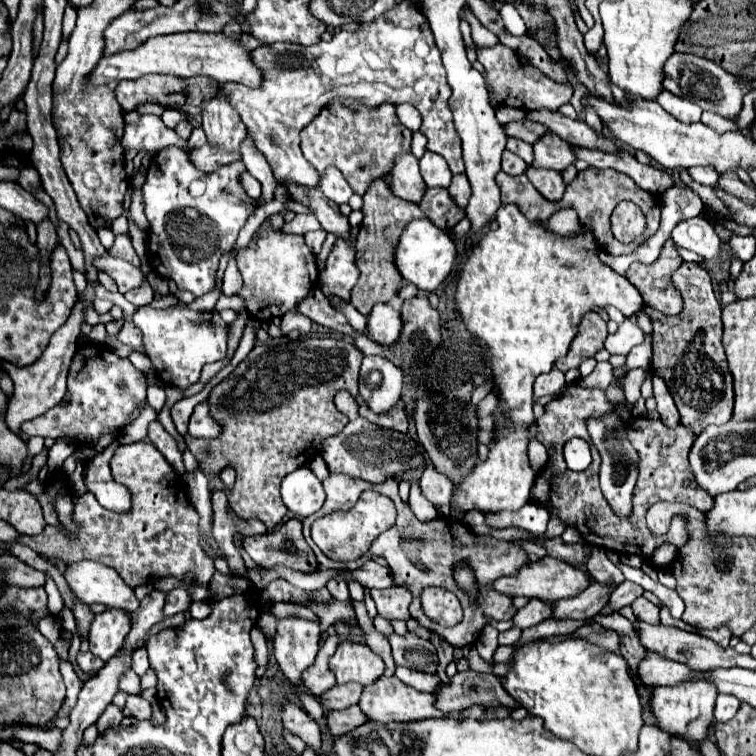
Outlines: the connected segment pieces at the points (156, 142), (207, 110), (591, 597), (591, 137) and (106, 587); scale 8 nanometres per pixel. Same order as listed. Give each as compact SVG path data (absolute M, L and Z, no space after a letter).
M141 114L139 122L127 124L121 144L123 148L135 148L135 150L147 150L147 146L151 146L151 154L167 146L177 146L185 152L191 152L189 142L179 138L175 130L167 128L155 114Z
M217 88L215 98L203 102L203 130L209 144L223 146L227 150L239 150L247 128L243 126L237 110L227 102L227 96Z
M593 582L581 594L567 600L557 600L553 604L553 618L559 618L559 620L561 618L573 618L573 620L593 618L607 604L607 598L611 596L613 590L615 586Z
M531 110L525 112L525 118L531 122L545 124L551 132L559 134L565 142L581 148L591 148L591 150L603 150L603 152L615 152L617 146L611 138L607 136L597 136L585 122L581 120L571 120L559 112L553 110Z
M81 560L69 564L65 570L65 580L75 596L85 604L105 604L127 612L135 612L139 608L133 588L127 586L115 570L99 562Z

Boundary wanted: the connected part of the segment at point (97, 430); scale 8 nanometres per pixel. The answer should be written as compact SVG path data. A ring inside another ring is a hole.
M83 346L77 350L73 362L71 362L71 370L69 370L69 378L67 378L67 386L69 392L73 396L69 406L55 406L51 410L47 410L43 416L33 418L29 422L23 424L23 432L27 436L41 436L41 438L73 438L79 444L91 444L95 442L103 432L111 432L117 428L125 428L125 420L127 416L137 408L137 404L141 404L145 400L145 376L127 360L127 358L119 358L115 356L109 348L105 346ZM119 382L125 382L123 388L119 388Z

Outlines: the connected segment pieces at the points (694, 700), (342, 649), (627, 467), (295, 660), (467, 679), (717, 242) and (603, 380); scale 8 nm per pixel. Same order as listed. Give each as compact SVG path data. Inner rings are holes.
M687 682L687 686L657 686L653 690L653 698L651 698L651 710L653 716L657 718L657 726L687 738L693 746L699 746L699 740L707 738L707 730L713 724L713 706L715 706L715 698L717 698L717 690L715 686L711 686L709 682Z
M341 642L335 654L329 658L329 668L337 678L337 684L359 682L363 686L383 676L383 660L365 644Z
M615 408L611 414L607 414L603 418L591 418L587 422L591 442L597 446L597 450L601 452L601 458L603 458L603 464L601 464L601 490L603 490L603 496L607 498L613 512L619 514L619 516L631 514L633 488L635 488L635 482L637 482L639 454L635 452L635 448L631 446L631 442L625 436L625 424L627 424L629 418L631 418L631 414L627 410Z
M299 616L281 618L273 638L273 656L281 672L293 682L301 684L301 672L315 662L321 642L319 622Z
M459 672L451 678L451 684L443 684L437 692L435 706L441 712L451 710L465 710L471 706L485 706L485 708L497 708L505 706L509 710L519 708L519 704L503 690L501 680L493 674L481 674L481 672Z
M697 216L691 220L681 220L673 230L671 238L677 246L701 254L705 260L713 260L721 252L721 238L715 234L715 228L705 218Z
M597 362L595 370L587 378L581 378L577 384L579 386L587 386L587 388L601 388L601 390L605 390L609 386L609 382L613 380L611 370L613 368L611 368L609 362Z

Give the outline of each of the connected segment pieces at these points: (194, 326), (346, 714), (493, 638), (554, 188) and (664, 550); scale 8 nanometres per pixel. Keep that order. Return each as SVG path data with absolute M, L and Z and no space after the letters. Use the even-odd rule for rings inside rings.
M139 308L133 320L143 332L143 344L155 368L155 374L165 384L187 388L199 382L201 368L205 364L223 360L227 356L229 328L219 318L219 312L191 312L187 308Z
M351 706L339 712L329 712L327 714L327 726L331 730L331 734L341 736L347 734L351 730L355 730L357 726L361 726L363 722L369 722L369 718L359 710L359 706Z
M485 626L485 630L483 630L483 634L479 636L479 640L477 640L477 644L475 644L475 648L477 648L477 652L481 654L481 658L483 660L487 660L487 662L493 662L493 652L497 650L497 630L493 628L493 626Z
M529 168L527 178L539 190L539 194L545 196L547 200L559 200L565 194L565 182L563 182L561 174L555 170Z
M663 544L663 546L657 548L651 564L655 568L669 568L675 562L675 558L677 558L677 548L671 546L671 544Z

